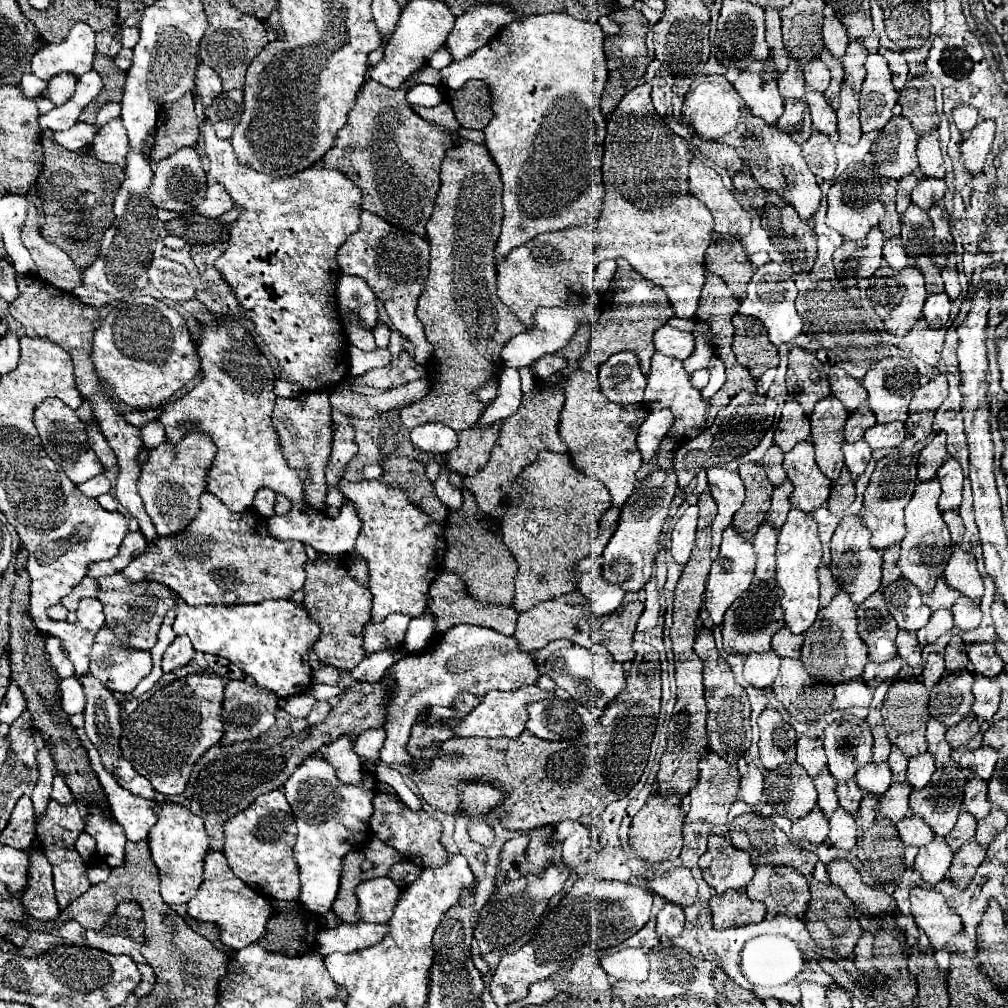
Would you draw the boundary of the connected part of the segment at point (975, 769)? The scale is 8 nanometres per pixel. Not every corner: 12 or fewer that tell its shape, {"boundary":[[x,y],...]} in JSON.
{"boundary":[[981,746],[965,754],[965,766],[989,780],[997,762],[993,748]]}

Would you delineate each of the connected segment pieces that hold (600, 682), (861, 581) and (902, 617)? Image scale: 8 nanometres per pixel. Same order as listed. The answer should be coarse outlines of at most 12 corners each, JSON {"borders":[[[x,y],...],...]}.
{"borders":[[[571,646],[545,674],[585,706],[605,708],[625,670],[605,646]],[[861,518],[837,526],[833,578],[857,606],[881,586],[881,552]],[[907,580],[883,590],[899,630],[927,626],[931,610]]]}

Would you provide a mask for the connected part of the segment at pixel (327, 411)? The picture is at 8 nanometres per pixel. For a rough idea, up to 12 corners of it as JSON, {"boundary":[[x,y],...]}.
{"boundary":[[325,392],[277,398],[281,452],[309,478],[303,498],[325,508],[331,406]]}

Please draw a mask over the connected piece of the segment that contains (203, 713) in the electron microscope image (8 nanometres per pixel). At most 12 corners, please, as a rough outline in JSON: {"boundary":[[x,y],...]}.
{"boundary":[[211,670],[157,690],[123,720],[123,758],[183,794],[223,736]]}

